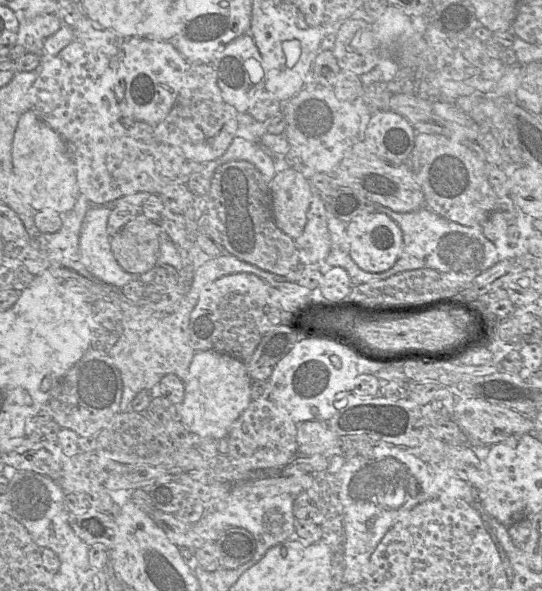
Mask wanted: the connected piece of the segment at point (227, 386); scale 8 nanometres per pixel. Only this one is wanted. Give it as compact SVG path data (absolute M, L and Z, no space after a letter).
M217 351L195 352L184 383L184 397L178 405L178 419L200 438L226 438L230 427L251 401L250 383L244 361Z

